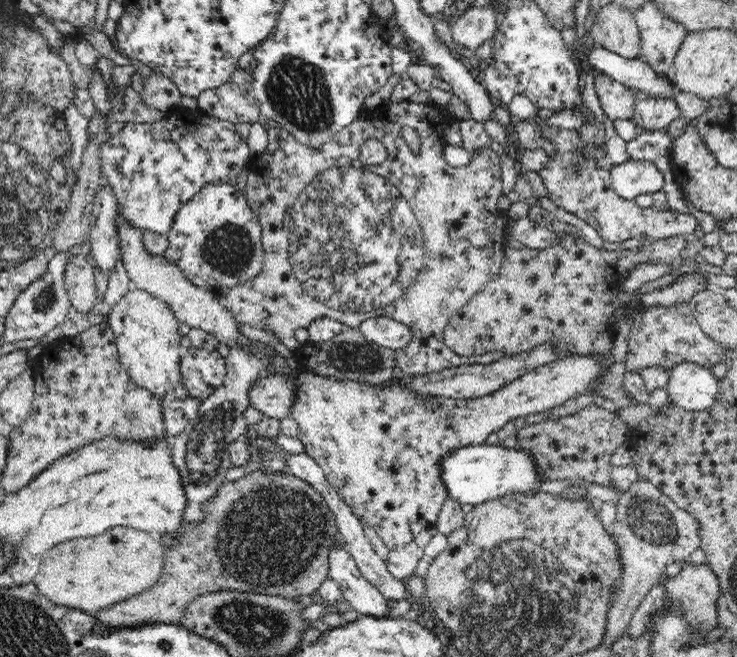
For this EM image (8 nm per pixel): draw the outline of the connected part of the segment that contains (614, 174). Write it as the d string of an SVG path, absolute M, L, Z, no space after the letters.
M630 160L614 165L607 173L612 177L616 194L628 203L641 194L656 193L664 186L662 171L652 161Z

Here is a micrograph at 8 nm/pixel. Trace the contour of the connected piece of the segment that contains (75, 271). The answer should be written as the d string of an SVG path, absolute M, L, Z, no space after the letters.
M82 254L72 256L65 272L65 287L74 312L90 312L99 302L96 298L94 267L89 257Z

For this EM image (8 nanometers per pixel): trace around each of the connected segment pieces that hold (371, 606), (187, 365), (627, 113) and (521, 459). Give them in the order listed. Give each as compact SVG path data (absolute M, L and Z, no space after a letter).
M331 549L330 578L340 585L343 598L350 602L353 610L363 616L374 618L392 617L390 600L386 599L360 573L348 550Z
M192 347L184 350L181 356L181 382L190 396L203 401L222 386L226 368L226 359L218 351L209 352Z
M599 74L594 78L594 90L604 114L610 121L634 120L636 102L640 97L636 89Z
M486 443L461 446L449 450L439 462L441 481L447 490L447 498L458 504L478 505L498 499L508 493L524 493L540 486L535 475L531 456L517 447L506 449L502 445Z

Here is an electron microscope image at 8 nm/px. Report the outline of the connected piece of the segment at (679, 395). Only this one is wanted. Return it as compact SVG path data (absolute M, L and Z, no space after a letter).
M684 362L669 370L667 390L671 403L688 411L712 408L721 398L720 379L705 366Z

